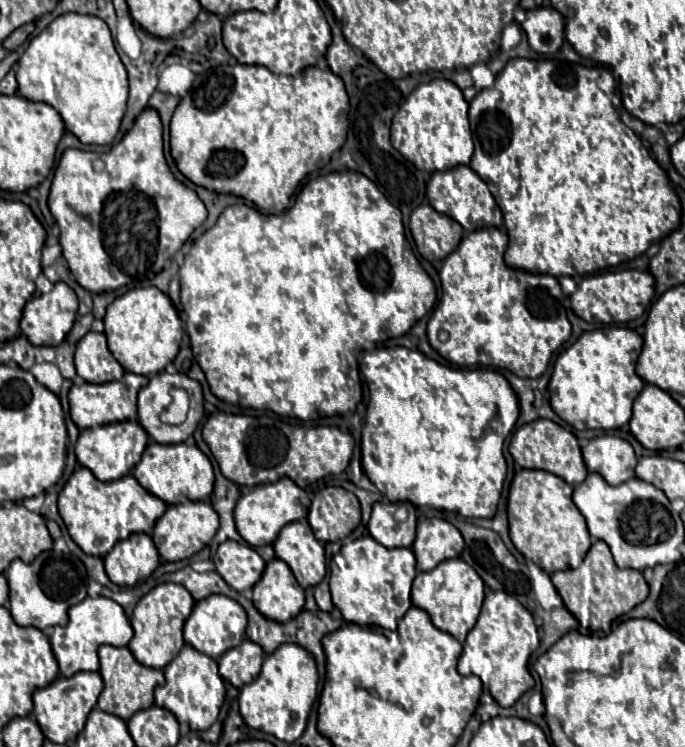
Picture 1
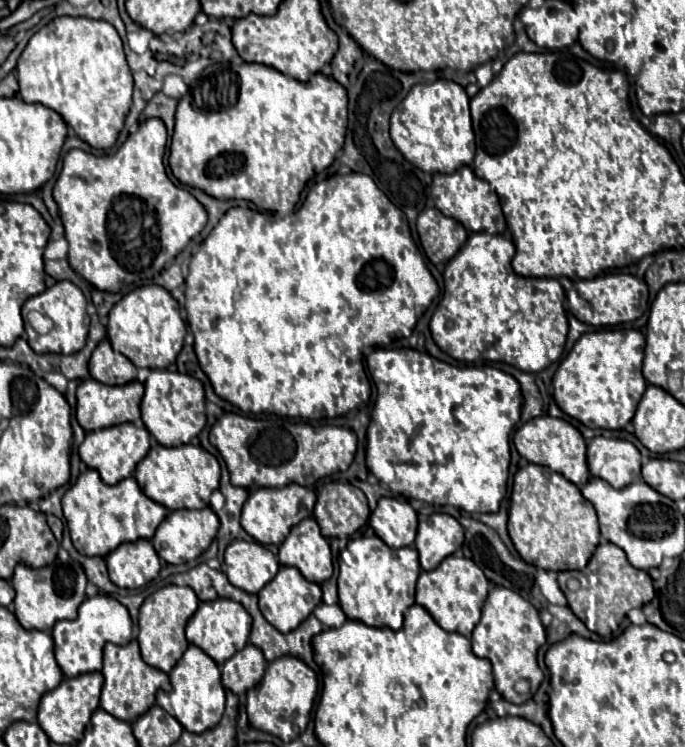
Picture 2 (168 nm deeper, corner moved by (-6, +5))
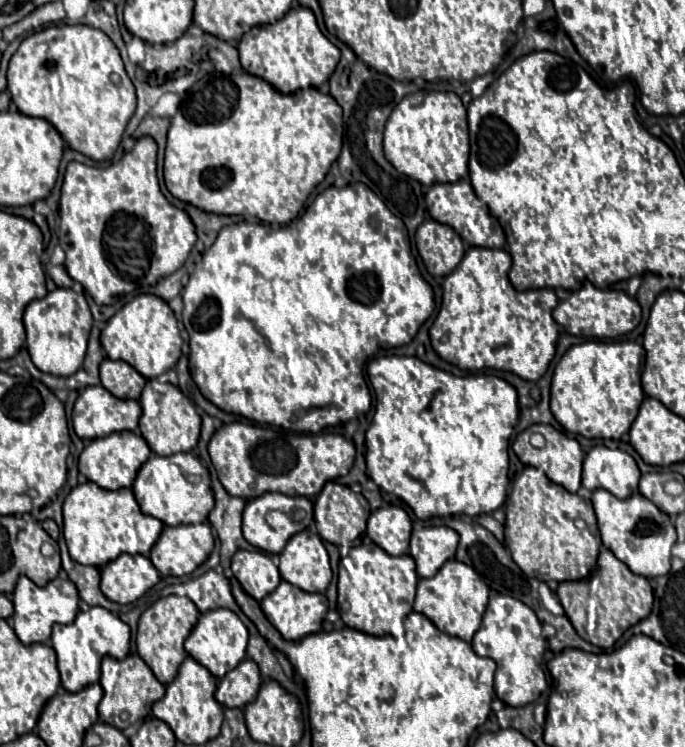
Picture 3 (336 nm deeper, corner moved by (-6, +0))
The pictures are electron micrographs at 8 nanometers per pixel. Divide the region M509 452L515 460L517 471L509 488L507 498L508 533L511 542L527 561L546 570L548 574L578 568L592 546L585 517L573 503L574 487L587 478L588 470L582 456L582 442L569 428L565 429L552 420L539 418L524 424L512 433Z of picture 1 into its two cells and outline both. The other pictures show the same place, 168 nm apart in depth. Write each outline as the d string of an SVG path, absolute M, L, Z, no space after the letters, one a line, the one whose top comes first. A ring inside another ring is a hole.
M539 418L524 424L512 433L509 452L515 460L517 468L535 469L551 472L565 480L571 487L587 478L588 470L582 456L582 442L575 437L569 428L565 429L552 420Z
M517 469L512 481L506 503L506 513L508 515L508 533L515 548L527 561L533 561L539 568L546 570L549 575L556 571L578 568L592 546L593 539L590 536L585 517L573 503L574 487L551 472L535 469Z

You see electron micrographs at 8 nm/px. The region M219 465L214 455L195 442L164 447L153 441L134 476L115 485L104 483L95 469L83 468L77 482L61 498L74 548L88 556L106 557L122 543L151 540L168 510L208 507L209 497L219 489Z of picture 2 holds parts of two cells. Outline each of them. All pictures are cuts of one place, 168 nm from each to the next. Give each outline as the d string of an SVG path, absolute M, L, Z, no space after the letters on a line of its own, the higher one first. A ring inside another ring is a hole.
M153 441L145 458L137 464L134 476L143 493L156 503L161 503L167 510L203 509L208 507L211 494L219 489L219 465L214 455L195 442L164 447Z
M83 468L80 474L77 482L69 487L61 498L63 514L69 526L69 533L71 533L71 541L74 548L79 551L78 553L106 557L107 554L112 553L122 543L137 539L151 540L153 538L157 526L163 522L168 510L161 503L156 503L156 501L153 501L143 493L137 480L135 480L135 476L122 479L115 485L107 485L102 481L98 471L95 471L95 469Z

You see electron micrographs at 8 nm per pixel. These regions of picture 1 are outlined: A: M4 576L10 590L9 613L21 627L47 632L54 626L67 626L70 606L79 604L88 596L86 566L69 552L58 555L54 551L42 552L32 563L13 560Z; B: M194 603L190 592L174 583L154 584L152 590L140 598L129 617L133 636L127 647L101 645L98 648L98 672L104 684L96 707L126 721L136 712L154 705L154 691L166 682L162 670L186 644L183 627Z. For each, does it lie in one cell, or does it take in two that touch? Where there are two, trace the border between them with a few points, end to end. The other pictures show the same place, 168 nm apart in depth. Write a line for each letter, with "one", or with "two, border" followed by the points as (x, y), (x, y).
A: one
B: two, border (127, 646), (140, 663), (161, 671)

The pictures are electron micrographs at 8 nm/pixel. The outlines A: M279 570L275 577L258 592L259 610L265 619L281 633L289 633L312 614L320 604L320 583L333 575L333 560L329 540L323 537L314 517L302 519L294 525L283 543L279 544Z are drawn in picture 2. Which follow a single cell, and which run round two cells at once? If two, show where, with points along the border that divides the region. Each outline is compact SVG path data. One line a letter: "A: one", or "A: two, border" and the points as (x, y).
A: two, border (280, 565), (294, 566), (308, 580), (319, 584)

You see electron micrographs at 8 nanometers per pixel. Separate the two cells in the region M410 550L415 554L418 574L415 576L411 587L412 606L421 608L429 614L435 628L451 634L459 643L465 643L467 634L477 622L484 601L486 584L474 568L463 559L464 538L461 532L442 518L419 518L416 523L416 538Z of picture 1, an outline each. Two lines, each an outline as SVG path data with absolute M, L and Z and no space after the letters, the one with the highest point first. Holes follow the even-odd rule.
M419 518L416 538L410 550L415 554L417 571L427 572L447 559L463 556L464 538L461 532L442 518Z
M463 557L440 562L434 570L420 572L415 576L411 587L412 606L429 614L435 628L451 634L459 643L465 643L467 634L477 622L487 587Z

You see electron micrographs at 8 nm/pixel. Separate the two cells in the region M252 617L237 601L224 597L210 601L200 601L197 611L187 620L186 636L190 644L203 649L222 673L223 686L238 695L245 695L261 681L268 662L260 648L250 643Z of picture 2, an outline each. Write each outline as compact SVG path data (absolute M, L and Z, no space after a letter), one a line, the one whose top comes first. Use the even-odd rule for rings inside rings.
M224 597L200 601L197 611L187 620L186 626L189 643L203 649L219 666L250 642L251 632L252 617L249 616L245 607L237 601L224 599Z
M248 642L220 666L223 686L238 695L245 695L261 681L268 662L260 648Z

